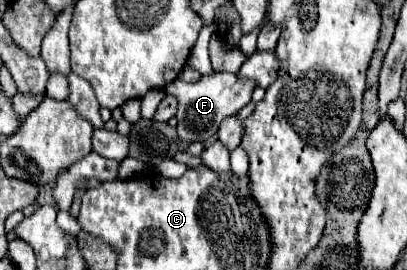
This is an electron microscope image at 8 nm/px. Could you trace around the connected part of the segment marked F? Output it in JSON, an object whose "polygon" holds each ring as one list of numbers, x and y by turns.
{"polygon":[[211,73,211,75,203,75,201,81,197,83,183,83,179,79,175,79,173,83,167,85,167,93,175,95,179,101,179,109,177,109,177,135,181,141,187,143,195,143,195,141,207,141,215,135,215,129,219,127,219,123,225,117,235,115,241,107,245,107,251,101,251,93,253,93,255,85,251,85,251,81,239,81,239,77,235,77,235,73]]}

